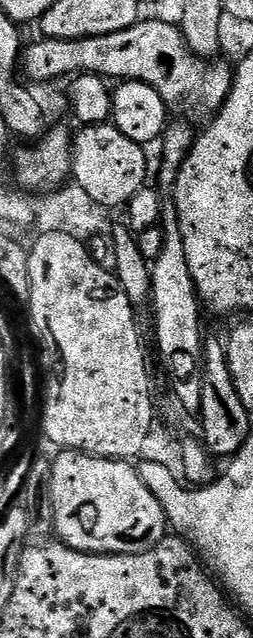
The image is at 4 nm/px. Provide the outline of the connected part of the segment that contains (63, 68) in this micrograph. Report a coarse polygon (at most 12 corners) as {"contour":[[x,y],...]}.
{"contour":[[139,19],[79,41],[38,39],[34,81],[95,73],[148,83],[171,110],[213,115],[234,86],[177,24]]}

